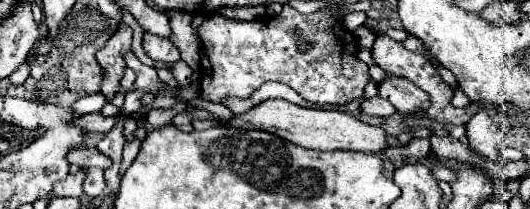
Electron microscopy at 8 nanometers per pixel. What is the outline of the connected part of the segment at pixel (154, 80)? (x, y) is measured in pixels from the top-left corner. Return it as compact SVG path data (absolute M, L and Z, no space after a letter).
M132 52L126 54L126 66L136 74L134 87L157 95L162 89L162 83L157 75L157 70L152 66L143 64Z

